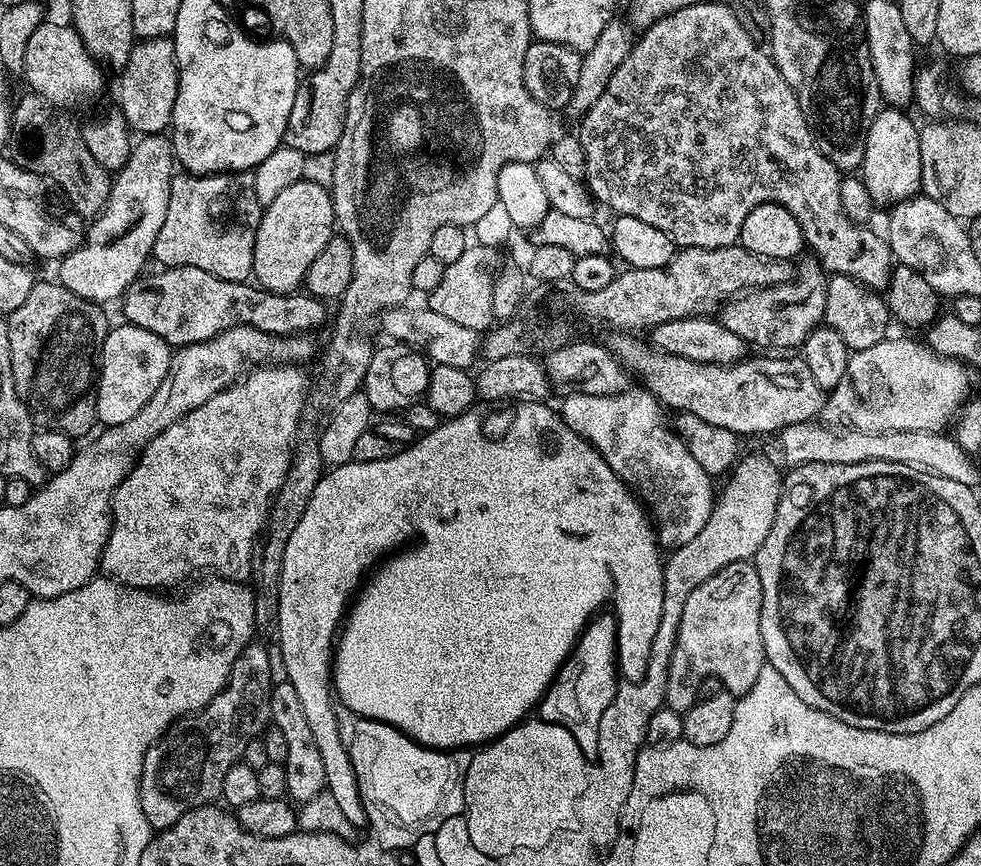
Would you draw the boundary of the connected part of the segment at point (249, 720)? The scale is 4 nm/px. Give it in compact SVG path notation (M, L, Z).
M264 656L258 657L256 664L243 664L230 670L224 688L202 711L175 720L145 754L140 801L142 814L153 830L174 826L192 808L213 803L220 796L230 766L241 763L247 744L268 727L272 718L272 664Z

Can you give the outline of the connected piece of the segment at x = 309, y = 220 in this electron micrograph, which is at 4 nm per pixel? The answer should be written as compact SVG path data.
M303 179L282 190L282 194L278 194L278 198L267 204L260 214L252 263L255 283L268 292L297 291L304 283L306 270L310 270L310 262L322 254L336 227L332 194L325 185Z

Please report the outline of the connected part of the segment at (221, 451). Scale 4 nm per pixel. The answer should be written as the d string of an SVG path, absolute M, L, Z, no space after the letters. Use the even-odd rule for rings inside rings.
M272 362L267 366L256 366L230 387L224 388L214 398L202 402L194 410L190 410L178 422L166 426L145 448L140 449L136 463L128 472L128 477L121 482L118 490L112 495L112 529L100 556L100 568L119 584L131 588L147 588L149 590L168 590L176 588L183 580L191 578L195 572L204 572L213 568L217 577L225 580L244 582L252 576L252 554L256 550L256 542L261 539L264 526L268 522L268 512L272 509L278 490L284 484L288 471L292 468L294 441L297 439L296 427L300 424L300 415L305 415L306 401L310 391L310 376L303 372L303 367L292 362Z

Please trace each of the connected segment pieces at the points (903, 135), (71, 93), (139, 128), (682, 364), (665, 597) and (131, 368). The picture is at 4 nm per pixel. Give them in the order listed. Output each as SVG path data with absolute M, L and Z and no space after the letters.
M891 106L881 107L866 134L862 179L866 190L870 190L873 205L891 206L910 199L921 191L922 150L920 128L908 117L907 111Z
M45 22L34 30L30 43L26 46L23 79L28 79L27 87L39 96L57 106L76 104L84 92L96 92L104 84L104 76L98 61L88 52L75 28L64 24Z
M167 36L153 40L137 39L130 50L129 60L120 76L118 107L129 129L140 136L155 136L171 125L174 102L178 98L180 71L176 65L176 51Z
M616 330L606 340L606 347L619 360L620 365L633 377L641 376L643 387L651 392L661 404L669 409L676 408L677 413L689 412L694 418L702 418L702 422L710 422L710 426L722 426L736 433L741 438L760 436L763 432L775 434L786 426L794 426L798 422L815 421L819 412L826 408L826 392L814 382L806 362L802 358L791 360L788 354L756 354L751 358L740 360L737 364L707 364L706 362L690 362L686 358L678 358L674 354L659 352L651 343L639 340L639 335L628 330Z
M748 456L735 465L734 471L724 493L719 493L718 503L713 507L706 526L698 534L698 538L690 538L686 546L675 549L672 557L664 560L664 593L662 594L662 619L658 622L658 631L654 633L654 643L650 646L650 666L646 670L646 678L642 678L640 684L621 683L616 690L616 697L606 706L606 714L602 714L600 723L600 755L596 764L600 770L600 776L634 776L636 755L646 744L646 726L652 715L658 709L665 707L666 682L668 671L674 658L674 650L678 642L678 626L682 622L682 609L686 607L686 601L702 582L706 582L718 570L730 566L739 560L751 561L760 551L762 542L766 542L766 534L770 534L770 526L774 526L774 518L778 510L778 502L782 491L782 472L775 459L764 456Z
M120 322L117 328L110 329L100 348L98 379L94 384L97 421L109 428L130 422L130 418L154 398L154 390L162 386L162 378L166 378L172 366L172 353L165 340L150 330L142 330L142 326Z

